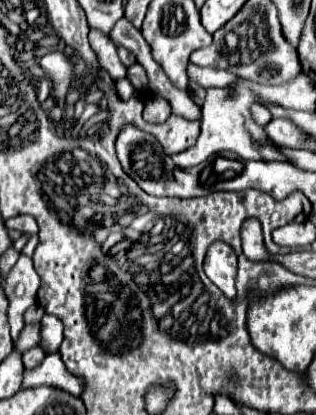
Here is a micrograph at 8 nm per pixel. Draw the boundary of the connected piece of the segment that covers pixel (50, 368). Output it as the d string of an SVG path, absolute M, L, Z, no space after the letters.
M47 354L43 364L37 366L35 370L27 370L25 374L25 386L34 388L47 384L56 388L63 388L65 392L73 394L73 396L81 396L83 392L83 382L79 378L75 378L73 374L67 372L67 368L63 366L63 360L59 358L59 354Z

